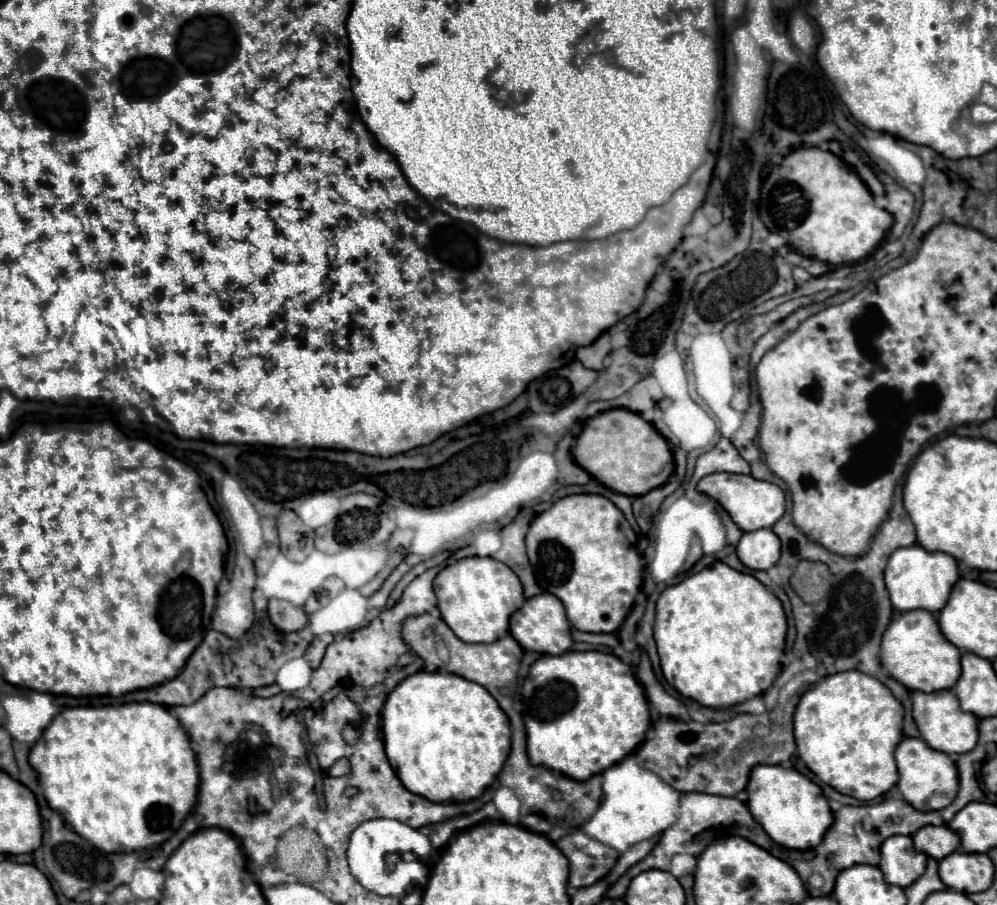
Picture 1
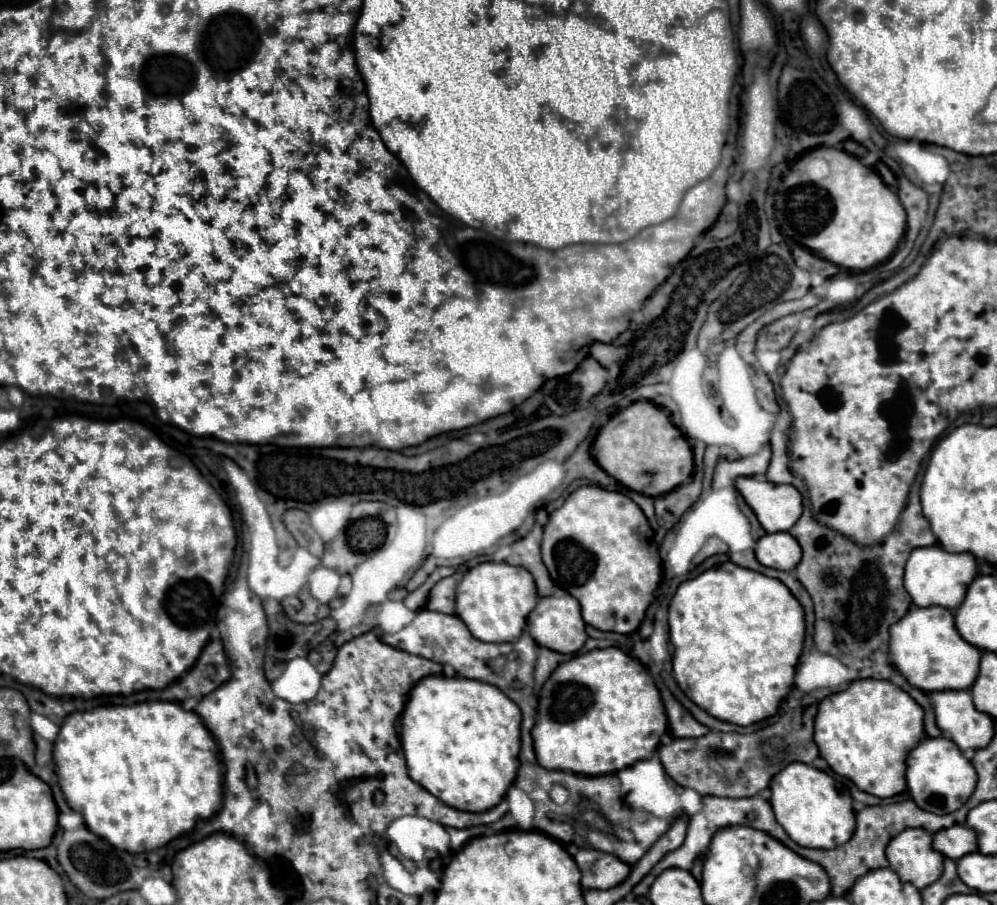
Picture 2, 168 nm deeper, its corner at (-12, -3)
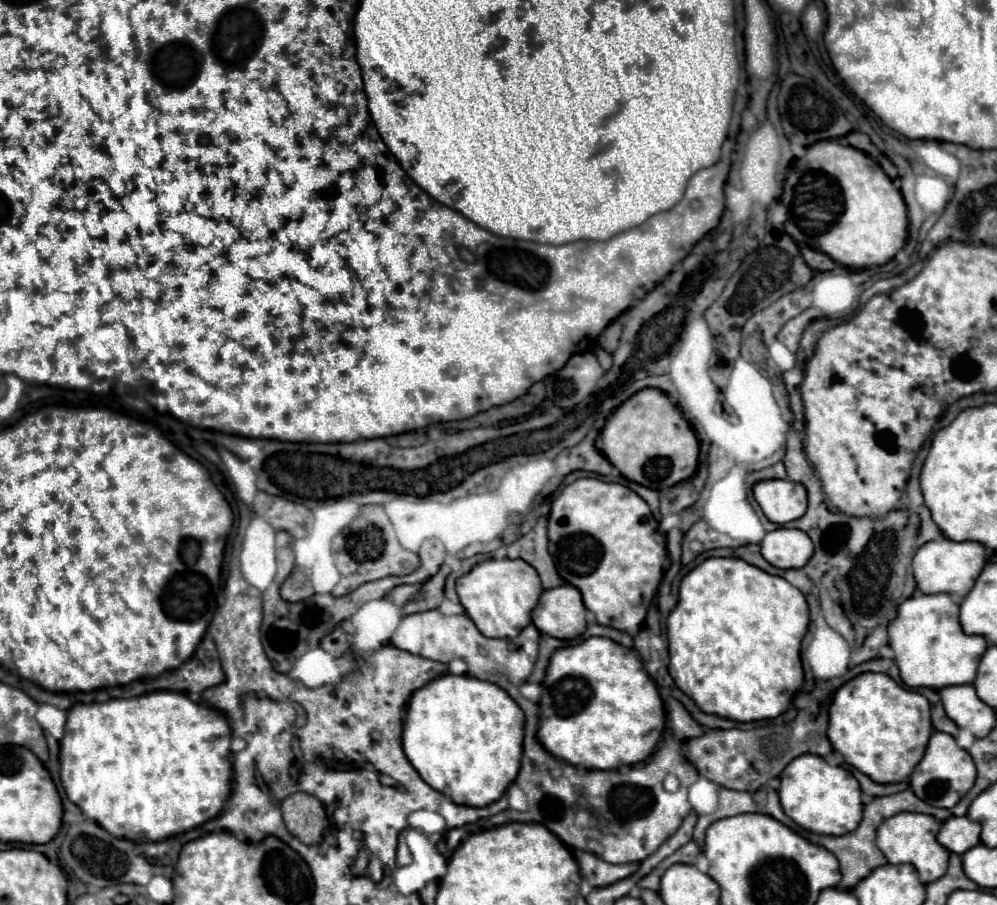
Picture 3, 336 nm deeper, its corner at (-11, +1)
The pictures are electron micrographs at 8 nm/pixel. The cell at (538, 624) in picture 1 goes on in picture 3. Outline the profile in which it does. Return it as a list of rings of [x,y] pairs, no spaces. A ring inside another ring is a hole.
[[[570,584],[556,586],[554,590],[544,590],[538,606],[532,610],[532,622],[542,634],[548,634],[548,636],[554,636],[560,640],[572,640],[572,638],[584,634],[584,630],[586,630],[586,608],[584,608],[580,590],[570,586]]]

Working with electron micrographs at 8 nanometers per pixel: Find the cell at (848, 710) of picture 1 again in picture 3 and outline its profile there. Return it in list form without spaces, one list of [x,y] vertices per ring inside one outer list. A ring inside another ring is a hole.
[[[864,672],[836,690],[830,706],[828,738],[848,764],[874,782],[904,782],[922,760],[922,750],[932,734],[930,702],[912,690],[898,686],[888,674]]]

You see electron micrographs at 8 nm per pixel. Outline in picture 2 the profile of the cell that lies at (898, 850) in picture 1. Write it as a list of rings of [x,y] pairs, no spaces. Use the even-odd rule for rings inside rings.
[[[907,828],[895,836],[885,854],[889,868],[911,882],[915,888],[925,888],[933,884],[943,872],[943,856],[931,848],[933,834],[923,828]]]

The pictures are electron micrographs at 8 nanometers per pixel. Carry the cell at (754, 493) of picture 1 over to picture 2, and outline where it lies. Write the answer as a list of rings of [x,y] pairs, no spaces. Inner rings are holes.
[[[737,476],[735,488],[745,498],[765,532],[785,532],[801,516],[801,494],[789,484],[773,484],[759,478]]]

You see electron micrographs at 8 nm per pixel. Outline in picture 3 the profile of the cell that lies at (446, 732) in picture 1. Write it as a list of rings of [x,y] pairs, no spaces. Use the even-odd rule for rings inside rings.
[[[444,674],[412,694],[404,720],[402,746],[410,764],[434,790],[450,796],[456,804],[488,806],[490,802],[496,802],[514,782],[520,770],[522,738],[524,712],[500,686],[472,676]]]

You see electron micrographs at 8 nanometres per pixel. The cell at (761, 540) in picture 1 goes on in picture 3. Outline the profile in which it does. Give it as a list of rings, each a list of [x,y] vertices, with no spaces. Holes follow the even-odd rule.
[[[778,528],[760,542],[762,556],[776,568],[802,568],[814,554],[810,536],[796,528]]]

